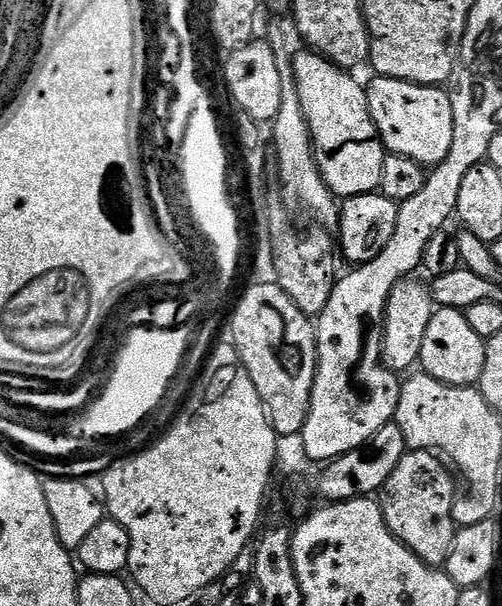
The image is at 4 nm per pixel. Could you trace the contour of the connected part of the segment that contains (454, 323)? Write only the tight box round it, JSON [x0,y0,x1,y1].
[418,307,486,387]

